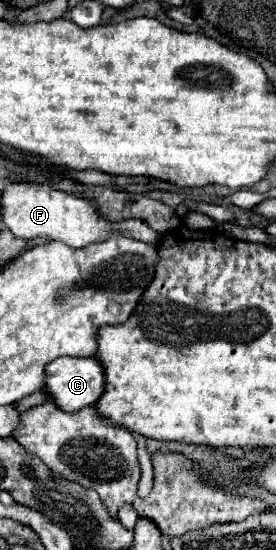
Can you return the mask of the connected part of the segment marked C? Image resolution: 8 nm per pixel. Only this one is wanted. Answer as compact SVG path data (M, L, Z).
M58 357L46 365L46 379L44 379L44 393L60 405L64 411L78 411L82 407L90 407L98 401L100 393L104 391L104 369L100 361L94 357L76 359L76 357Z

